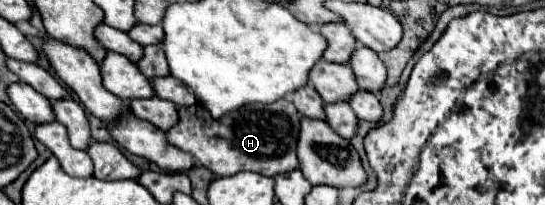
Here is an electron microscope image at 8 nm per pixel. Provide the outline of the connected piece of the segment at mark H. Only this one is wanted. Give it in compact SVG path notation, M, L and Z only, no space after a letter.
M289 99L275 103L249 103L233 117L213 119L203 105L179 107L179 123L167 131L169 143L195 157L195 163L207 167L217 177L237 175L241 171L253 171L265 177L283 175L299 169L297 139L299 139L301 115Z

